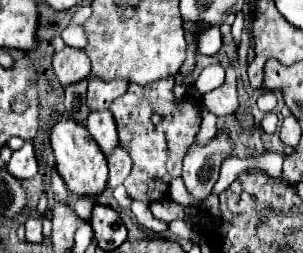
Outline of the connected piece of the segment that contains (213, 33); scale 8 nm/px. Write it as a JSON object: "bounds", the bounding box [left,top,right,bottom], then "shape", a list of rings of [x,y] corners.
{"bounds":[199,27,223,55],"shape":[[[211,27],[199,37],[199,53],[203,53],[203,55],[217,55],[221,45],[223,43],[221,43],[219,27]]]}

